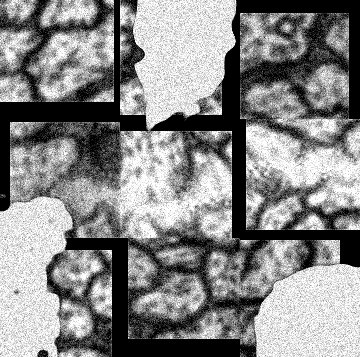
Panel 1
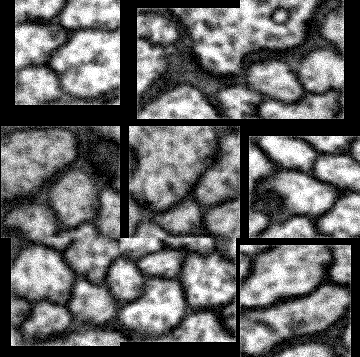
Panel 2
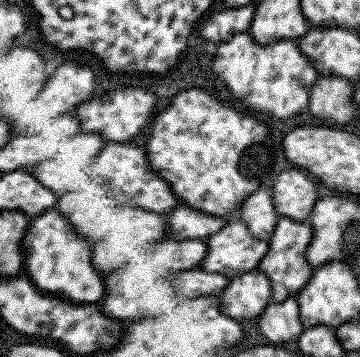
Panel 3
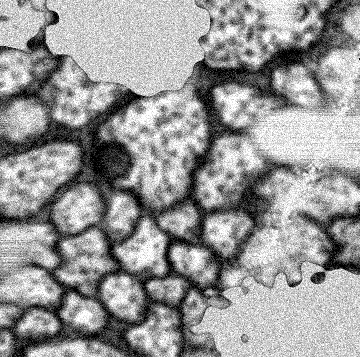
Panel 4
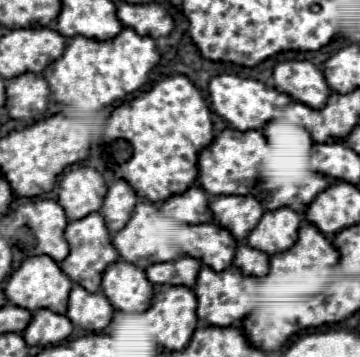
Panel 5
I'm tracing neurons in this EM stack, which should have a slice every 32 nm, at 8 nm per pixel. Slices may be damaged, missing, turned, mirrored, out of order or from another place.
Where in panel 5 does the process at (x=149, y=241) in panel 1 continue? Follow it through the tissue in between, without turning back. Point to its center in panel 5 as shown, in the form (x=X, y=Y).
(x=147, y=240)

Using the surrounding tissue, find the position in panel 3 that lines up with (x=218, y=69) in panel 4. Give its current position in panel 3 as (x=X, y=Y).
(x=153, y=71)

